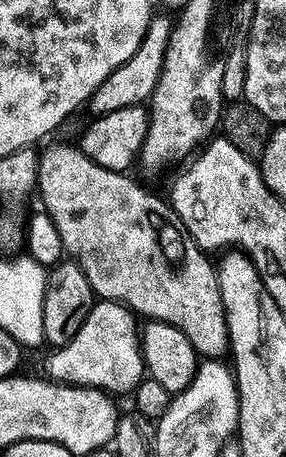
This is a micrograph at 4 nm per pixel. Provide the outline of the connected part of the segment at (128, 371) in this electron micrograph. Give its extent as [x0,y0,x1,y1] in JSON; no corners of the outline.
[45,300,147,395]

